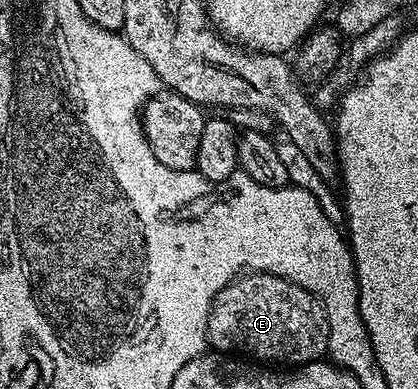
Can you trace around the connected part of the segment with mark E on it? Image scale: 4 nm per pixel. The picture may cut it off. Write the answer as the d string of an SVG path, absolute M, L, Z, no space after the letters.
M244 272L213 300L207 341L215 352L234 352L259 364L294 368L320 361L331 346L331 333L327 309L314 294L281 276Z

